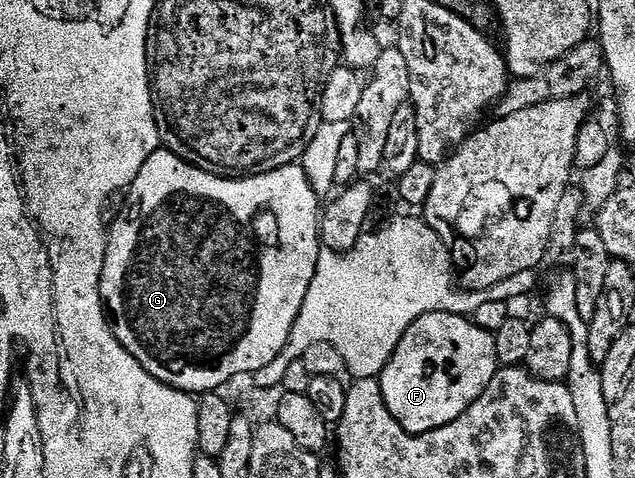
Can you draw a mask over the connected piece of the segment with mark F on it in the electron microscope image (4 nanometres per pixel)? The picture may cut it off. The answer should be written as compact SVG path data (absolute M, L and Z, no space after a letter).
M431 312L419 316L419 320L407 328L403 340L399 340L391 360L379 375L379 381L383 400L397 423L409 434L426 434L463 416L463 412L467 412L467 408L471 408L471 404L483 396L487 384L491 384L498 369L495 340L490 331L479 328L463 314Z

